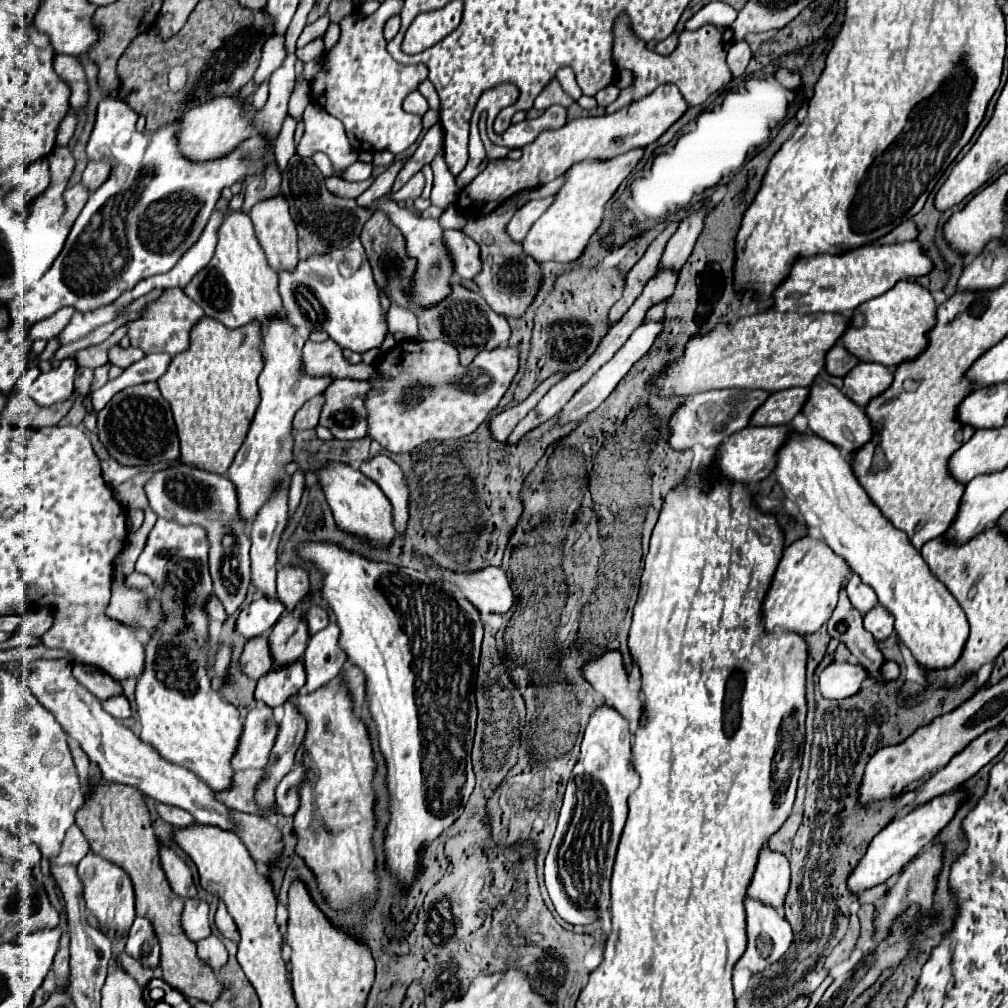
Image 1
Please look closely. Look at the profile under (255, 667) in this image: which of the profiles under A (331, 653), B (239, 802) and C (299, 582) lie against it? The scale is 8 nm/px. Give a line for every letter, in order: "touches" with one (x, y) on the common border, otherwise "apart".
A: apart
B: apart
C: apart

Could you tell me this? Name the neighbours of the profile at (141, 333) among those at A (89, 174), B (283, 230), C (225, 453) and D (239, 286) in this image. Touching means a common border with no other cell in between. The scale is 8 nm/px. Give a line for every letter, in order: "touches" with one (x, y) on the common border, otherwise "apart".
A: apart
B: apart
C: touches (189, 336)
D: touches (194, 301)

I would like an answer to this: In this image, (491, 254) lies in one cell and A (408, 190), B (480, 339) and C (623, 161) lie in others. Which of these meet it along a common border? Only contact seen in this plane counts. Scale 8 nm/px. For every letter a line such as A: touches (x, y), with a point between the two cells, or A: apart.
A: apart
B: touches (488, 305)
C: touches (527, 254)

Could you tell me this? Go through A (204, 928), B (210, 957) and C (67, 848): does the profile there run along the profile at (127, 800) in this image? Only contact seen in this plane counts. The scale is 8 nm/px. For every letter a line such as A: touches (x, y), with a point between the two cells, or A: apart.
A: touches (181, 926)
B: touches (203, 960)
C: touches (83, 835)

